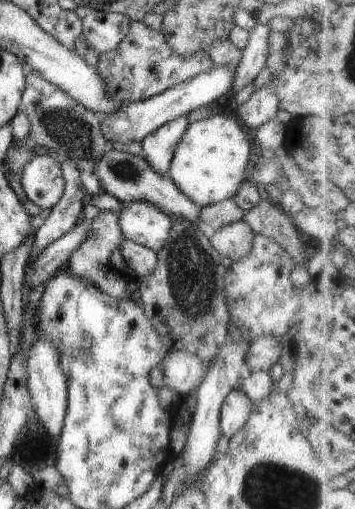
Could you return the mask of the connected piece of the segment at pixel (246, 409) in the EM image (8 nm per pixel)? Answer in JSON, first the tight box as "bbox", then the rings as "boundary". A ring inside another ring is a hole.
{"bbox":[218,386,252,440],"boundary":[[[239,386],[232,389],[227,396],[224,397],[220,407],[218,417],[218,430],[228,440],[233,437],[247,421],[249,417],[252,402],[242,392]]]}

